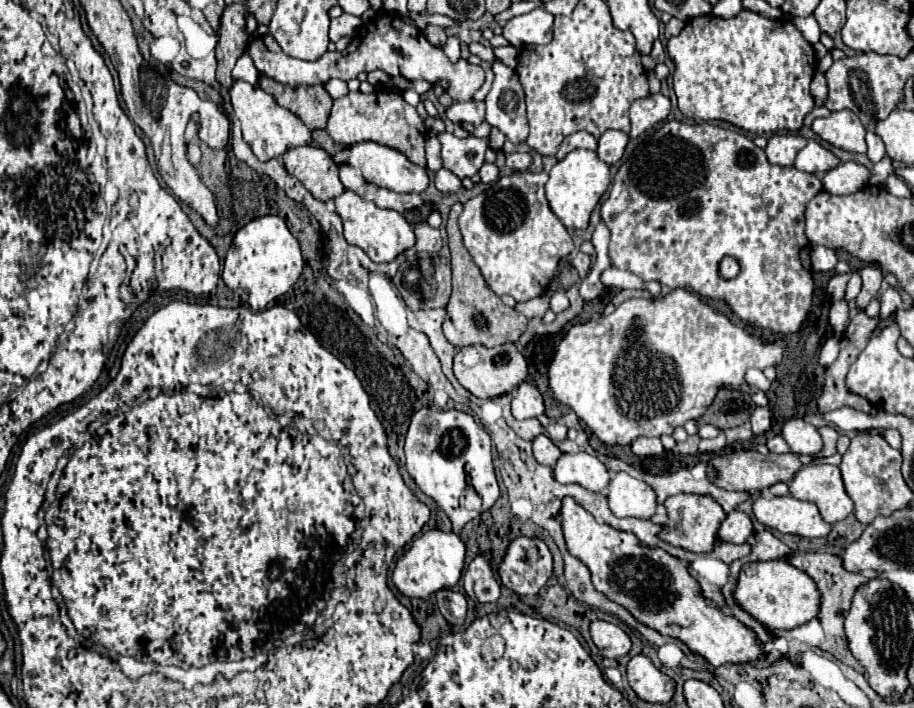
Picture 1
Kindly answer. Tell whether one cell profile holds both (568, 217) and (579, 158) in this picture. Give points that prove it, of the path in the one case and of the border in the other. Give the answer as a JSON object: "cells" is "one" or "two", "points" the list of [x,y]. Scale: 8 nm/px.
{"cells":"one","points":[[568,215],[574,199],[582,179]]}

